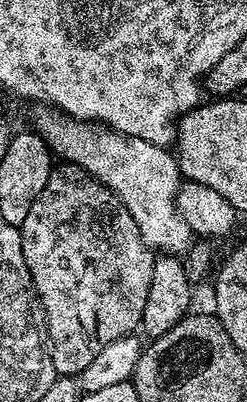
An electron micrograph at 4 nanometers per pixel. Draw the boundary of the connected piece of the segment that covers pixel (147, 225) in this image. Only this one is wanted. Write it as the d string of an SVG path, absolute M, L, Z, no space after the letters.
M58 111L42 112L46 113L39 115L36 129L42 134L46 146L50 148L55 158L62 157L58 159L80 166L89 177L94 177L104 187L111 189L124 203L124 207L128 207L132 219L136 219L136 227L140 227L140 235L151 250L161 251L166 255L186 253L192 245L192 234L188 223L184 223L184 219L178 213L180 174L177 158L169 148L153 145L144 139L126 137L123 133L117 133L106 125L99 125L93 121L79 121L77 117L67 117Z

